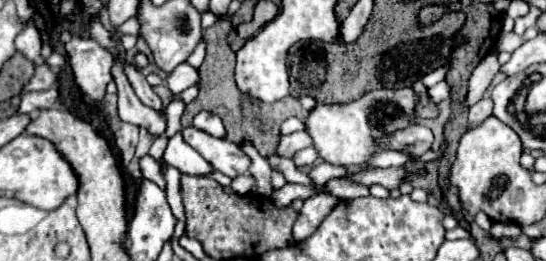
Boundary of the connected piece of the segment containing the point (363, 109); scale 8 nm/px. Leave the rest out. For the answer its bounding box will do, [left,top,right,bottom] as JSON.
[306,87,416,165]

